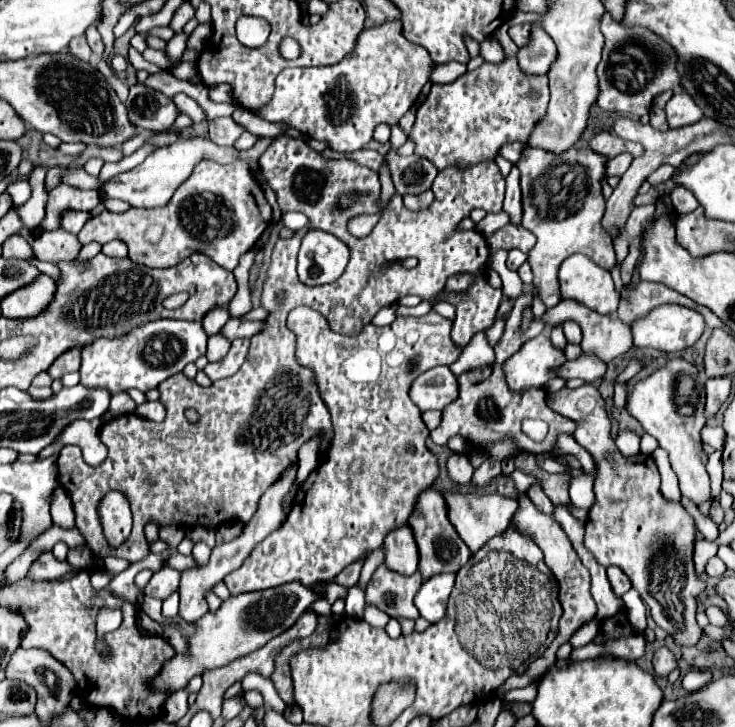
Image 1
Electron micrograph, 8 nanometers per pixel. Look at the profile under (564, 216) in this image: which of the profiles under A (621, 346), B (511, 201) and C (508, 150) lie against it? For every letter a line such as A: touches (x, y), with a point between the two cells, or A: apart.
A: touches (553, 305)
B: touches (521, 192)
C: touches (522, 154)

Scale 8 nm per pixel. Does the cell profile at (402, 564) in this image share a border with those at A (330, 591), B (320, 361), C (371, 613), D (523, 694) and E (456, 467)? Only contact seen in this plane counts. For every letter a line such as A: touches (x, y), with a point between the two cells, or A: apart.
A: apart
B: touches (391, 531)
C: apart
D: apart
E: apart

